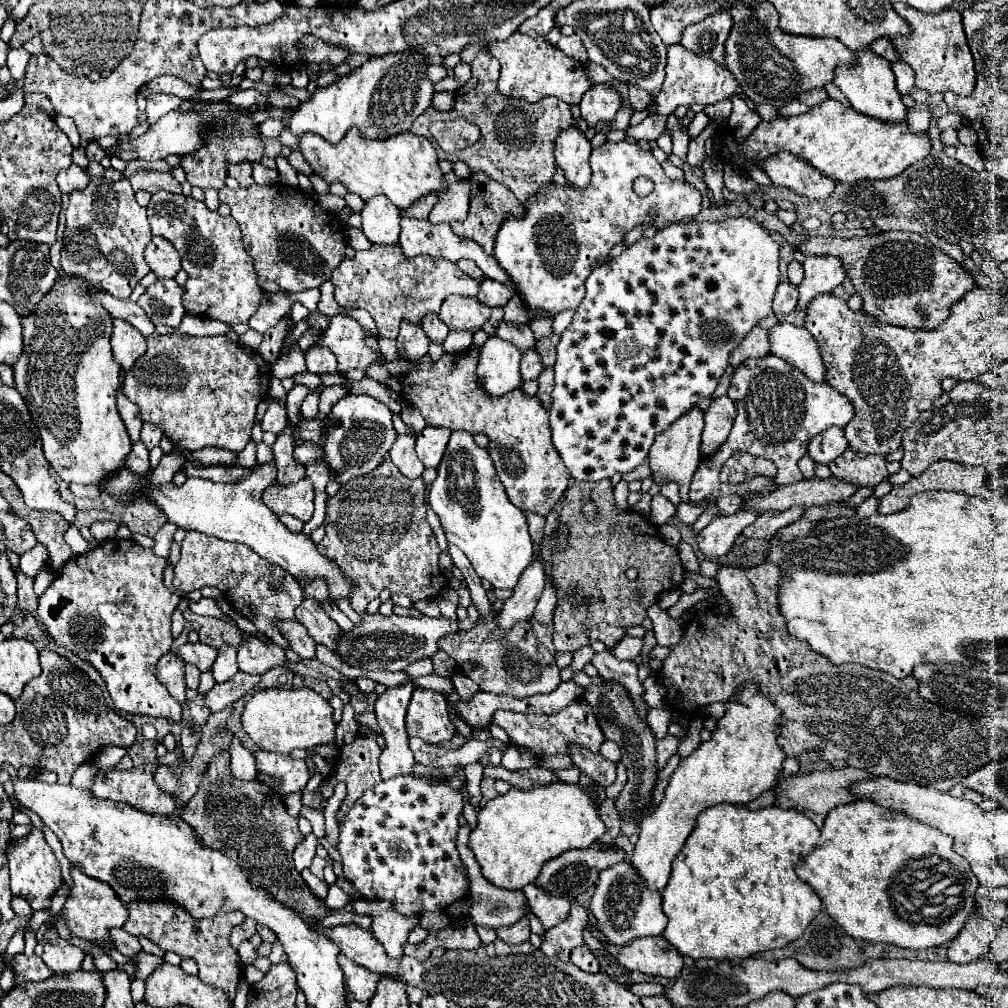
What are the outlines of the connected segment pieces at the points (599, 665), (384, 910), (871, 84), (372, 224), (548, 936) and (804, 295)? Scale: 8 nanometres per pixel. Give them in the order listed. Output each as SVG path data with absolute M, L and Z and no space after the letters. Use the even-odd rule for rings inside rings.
M603 650L603 652L595 652L595 654L593 654L591 664L597 668L597 672L599 672L599 676L601 676L603 680L615 680L615 682L623 684L623 686L629 690L629 694L631 694L631 698L633 698L633 702L635 702L635 706L637 706L639 716L641 716L641 718L647 716L647 712L645 712L645 708L643 708L643 702L641 702L643 686L641 686L641 682L637 680L637 664L635 664L635 662L617 660L615 656L609 656L607 650Z
M354 900L352 906L356 913L369 914L373 918L371 932L387 954L391 958L401 958L403 946L407 944L407 934L419 924L419 916L401 916L393 904L385 904L385 900L373 904L367 900Z
M869 48L865 52L857 54L855 68L849 68L845 64L841 68L837 68L835 84L845 94L845 98L851 102L853 110L857 110L859 114L871 116L881 122L903 122L907 118L907 108L901 100L901 94L895 88L895 76L893 76L891 64L887 60L879 58L877 54L873 54Z
M377 196L369 200L361 212L363 218L363 234L373 244L399 244L399 222L401 222L401 210L391 204L389 198Z
M573 902L567 920L549 928L543 936L543 942L541 942L541 936L537 936L537 934L533 934L529 942L533 948L539 948L539 944L541 944L541 952L545 956L569 962L571 950L577 946L583 946L585 924L587 924L587 910L581 904Z
M809 256L803 262L803 270L805 278L799 284L797 310L805 310L815 296L831 294L845 280L841 260L833 256Z

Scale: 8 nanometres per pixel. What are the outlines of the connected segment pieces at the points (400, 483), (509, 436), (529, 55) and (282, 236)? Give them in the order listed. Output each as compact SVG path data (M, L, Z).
M385 460L367 476L349 480L327 500L325 538L319 542L319 550L345 572L347 580L353 580L349 604L357 614L363 614L365 606L379 598L385 588L417 602L435 598L447 586L447 578L439 570L441 550L425 512L425 484L421 478L405 478L391 460Z
M467 350L443 354L435 364L429 356L417 360L419 368L401 378L401 398L419 408L429 426L487 434L491 438L491 444L487 446L489 456L493 458L497 476L503 482L511 504L523 512L535 512L547 518L569 484L569 472L551 442L549 412L537 398L527 398L521 390L501 398L487 396L475 380L477 358L479 352Z
M515 32L505 42L495 42L489 52L501 64L501 78L497 90L509 98L523 98L537 102L545 96L577 96L577 90L593 88L593 82L585 76L585 66L569 56L565 56L557 46L545 42L545 38L531 38Z
M251 184L249 188L231 190L225 186L219 190L219 198L231 208L231 216L241 226L243 246L253 258L255 272L273 280L285 292L319 288L345 258L347 242L339 218L323 212L317 200L299 188Z

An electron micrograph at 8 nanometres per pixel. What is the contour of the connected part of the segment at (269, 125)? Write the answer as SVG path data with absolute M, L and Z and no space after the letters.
M265 120L261 124L261 134L267 138L277 138L287 126L289 126L287 120Z

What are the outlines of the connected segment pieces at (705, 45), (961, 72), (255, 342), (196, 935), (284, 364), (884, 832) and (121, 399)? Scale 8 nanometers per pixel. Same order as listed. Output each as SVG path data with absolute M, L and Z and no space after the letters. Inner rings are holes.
M727 10L709 14L701 22L685 28L681 46L697 56L705 56L723 64L723 52L725 52L723 44L729 36L731 26L733 26L733 18Z
M901 2L893 4L893 10L911 26L911 34L907 38L895 40L895 50L899 58L913 68L915 86L927 92L951 90L959 96L969 96L975 90L975 70L973 56L965 40L961 14L953 8L941 14L923 14Z
M250 329L248 332L239 336L238 342L244 346L253 348L253 350L257 350L262 342L262 334Z
M131 902L129 904L129 920L125 922L125 932L133 936L145 936L167 952L175 952L181 958L193 958L199 966L201 982L225 990L229 998L235 998L235 988L239 978L243 976L241 958L237 950L229 944L231 928L241 924L245 916L241 912L217 914L215 918L193 920L185 910L171 902Z
M293 346L285 358L273 362L270 366L271 375L280 380L286 378L286 374L287 376L295 376L295 374L303 374L307 370L305 358L303 358L303 352L299 350L299 346Z
M855 800L833 808L825 816L817 848L797 864L797 876L821 898L827 914L865 942L883 942L903 948L933 948L953 940L975 908L979 880L969 872L969 864L953 850L953 838L929 828L899 812L889 812L871 800Z
M119 390L117 392L117 408L119 408L119 414L127 426L127 432L131 436L133 442L139 442L139 432L141 432L141 426L143 426L143 420L139 418L139 408L137 404L133 404L129 398L123 396L123 392Z

